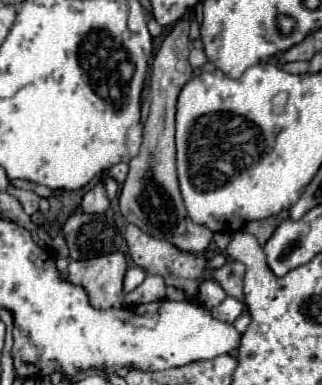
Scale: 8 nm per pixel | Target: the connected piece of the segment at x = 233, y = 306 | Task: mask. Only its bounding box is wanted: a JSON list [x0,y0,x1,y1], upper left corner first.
[212,298,246,324]

